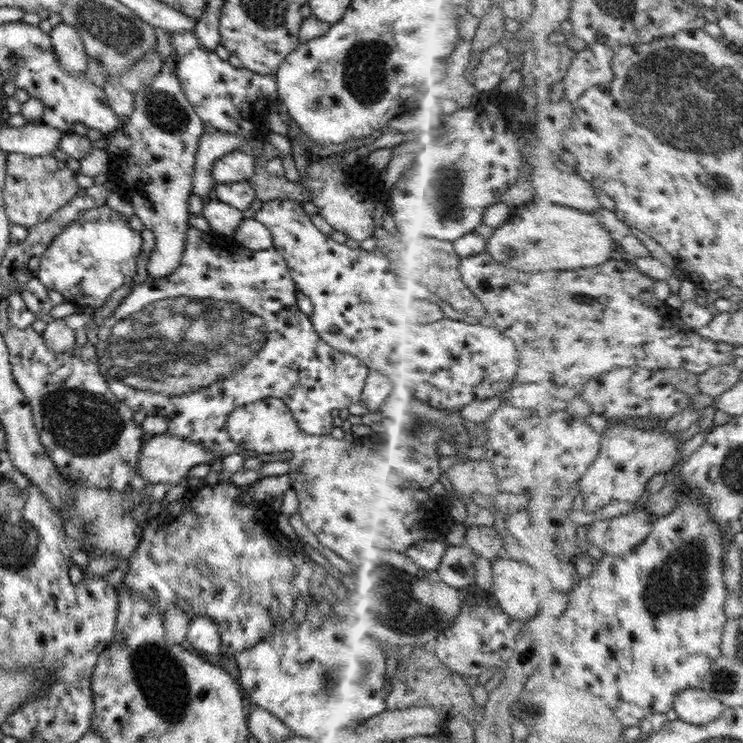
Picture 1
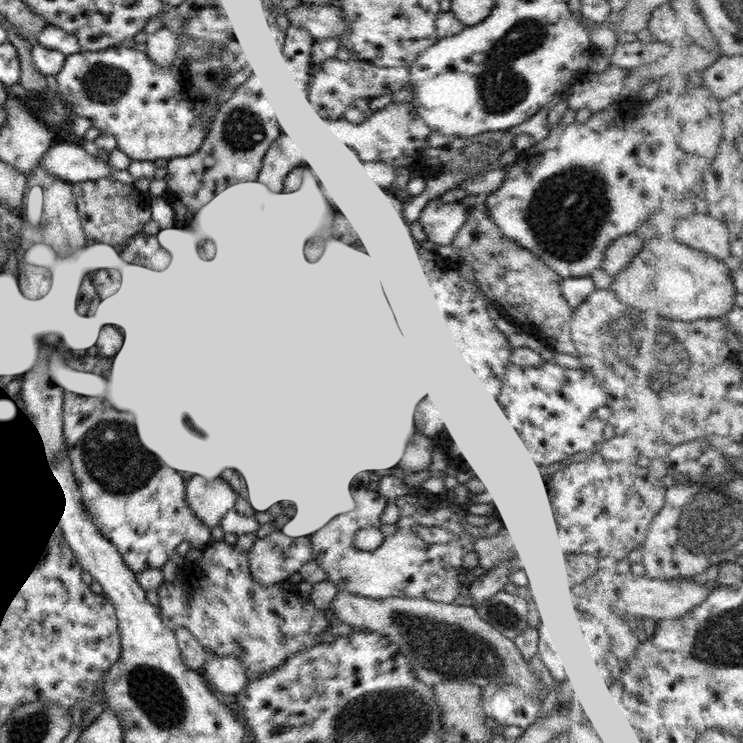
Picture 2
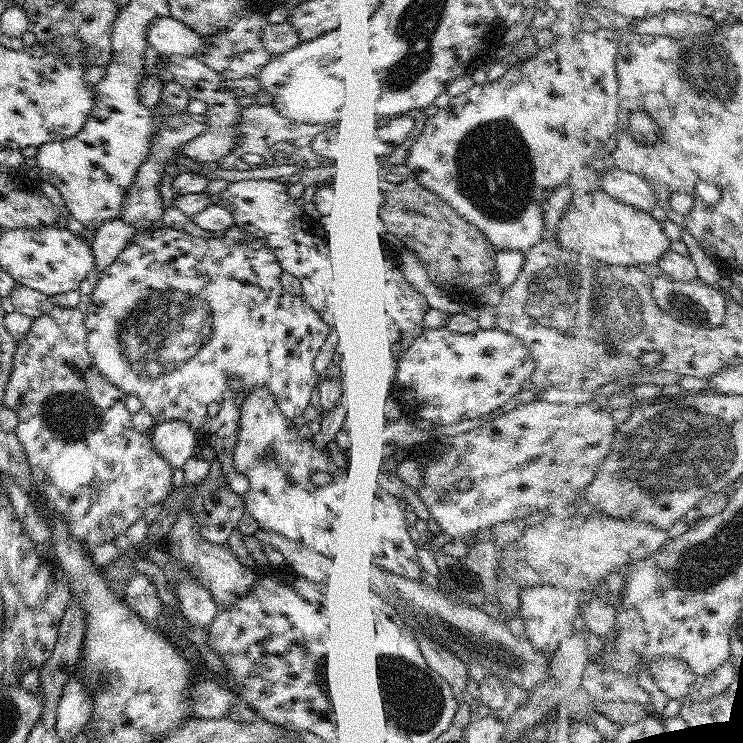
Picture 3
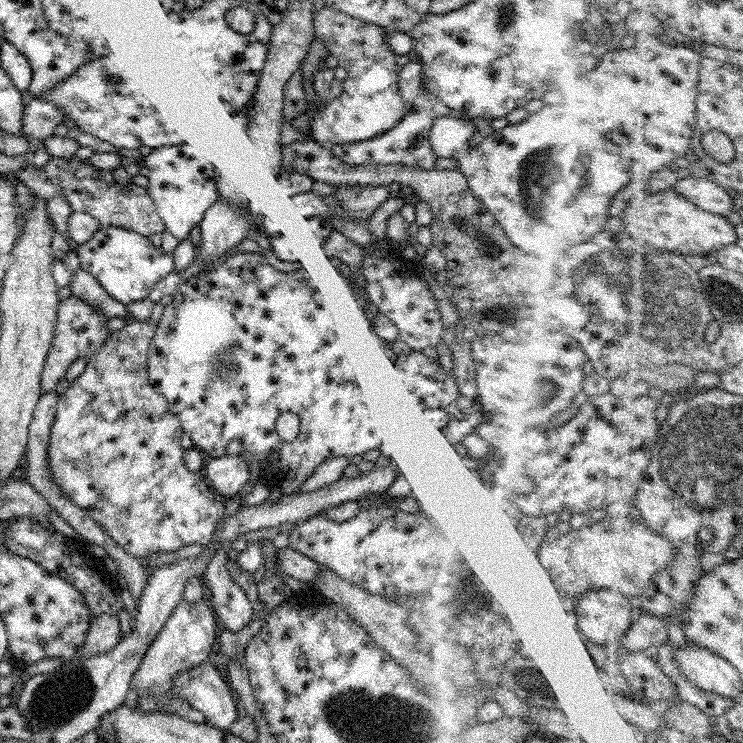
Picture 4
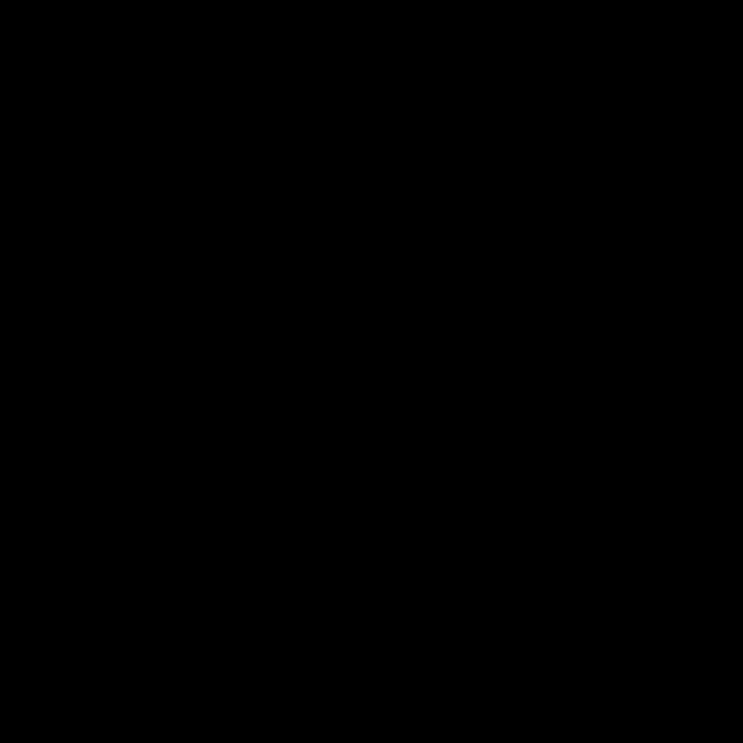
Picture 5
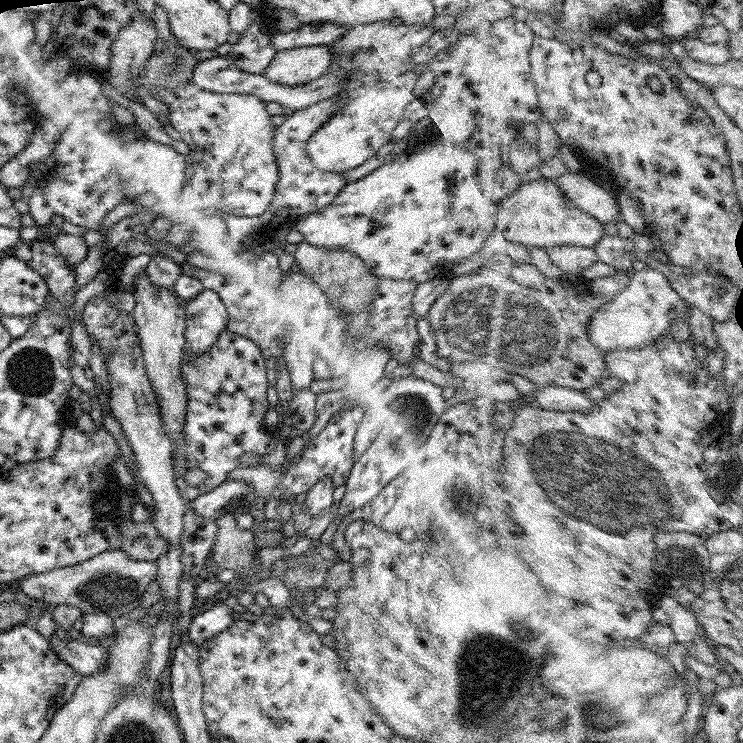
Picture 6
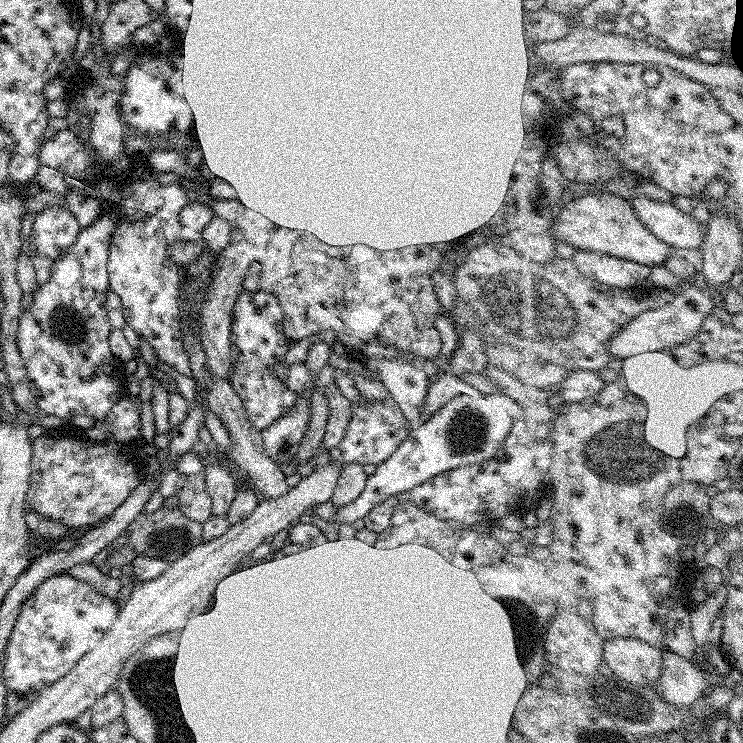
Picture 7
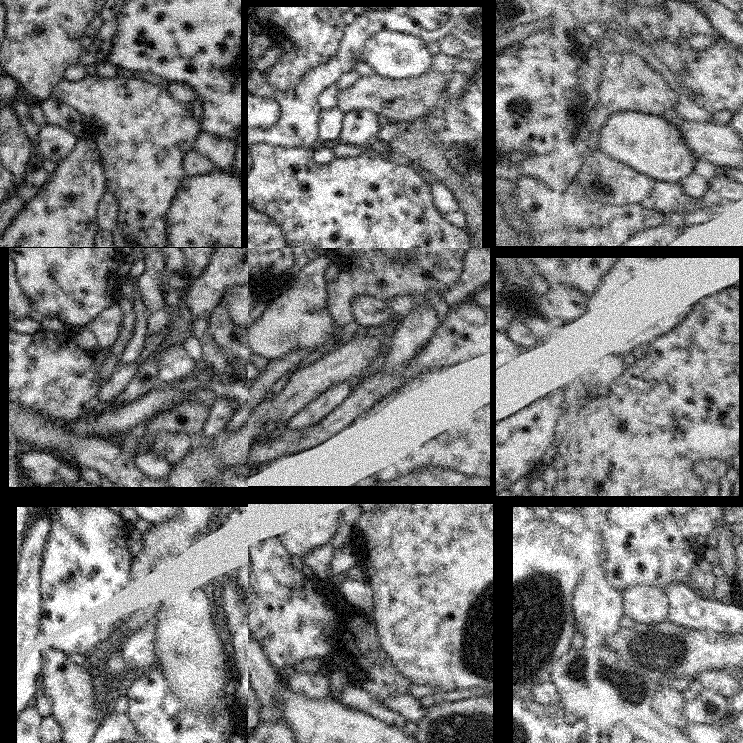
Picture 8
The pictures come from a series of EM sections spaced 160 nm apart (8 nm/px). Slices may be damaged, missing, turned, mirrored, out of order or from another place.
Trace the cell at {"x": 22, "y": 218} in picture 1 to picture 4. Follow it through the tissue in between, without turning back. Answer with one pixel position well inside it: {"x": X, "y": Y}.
{"x": 129, "y": 207}

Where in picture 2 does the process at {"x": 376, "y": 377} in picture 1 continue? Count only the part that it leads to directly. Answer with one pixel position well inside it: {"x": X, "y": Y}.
{"x": 412, "y": 452}

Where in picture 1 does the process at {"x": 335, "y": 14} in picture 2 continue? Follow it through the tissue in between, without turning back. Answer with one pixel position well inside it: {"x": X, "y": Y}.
{"x": 155, "y": 14}

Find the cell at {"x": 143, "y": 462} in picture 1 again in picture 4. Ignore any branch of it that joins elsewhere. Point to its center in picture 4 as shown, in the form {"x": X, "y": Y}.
{"x": 227, "y": 476}

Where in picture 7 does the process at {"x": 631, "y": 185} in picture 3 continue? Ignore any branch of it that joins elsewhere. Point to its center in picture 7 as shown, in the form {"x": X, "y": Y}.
{"x": 668, "y": 223}

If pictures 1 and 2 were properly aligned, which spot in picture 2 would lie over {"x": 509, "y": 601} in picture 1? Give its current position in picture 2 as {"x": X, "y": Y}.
{"x": 547, "y": 654}

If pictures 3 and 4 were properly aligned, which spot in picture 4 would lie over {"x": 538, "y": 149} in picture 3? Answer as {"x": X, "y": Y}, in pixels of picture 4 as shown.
{"x": 597, "y": 157}

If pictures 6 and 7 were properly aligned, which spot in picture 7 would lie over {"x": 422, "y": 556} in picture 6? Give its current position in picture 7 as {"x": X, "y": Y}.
{"x": 462, "y": 543}

